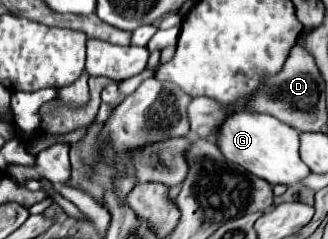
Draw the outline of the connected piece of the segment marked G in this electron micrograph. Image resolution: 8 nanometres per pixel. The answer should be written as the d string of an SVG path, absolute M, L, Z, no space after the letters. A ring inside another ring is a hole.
M252 111L230 115L230 119L222 123L216 143L226 159L238 163L252 175L266 179L270 185L294 185L310 175L310 169L306 167L306 163L302 163L298 153L300 133L272 115Z

